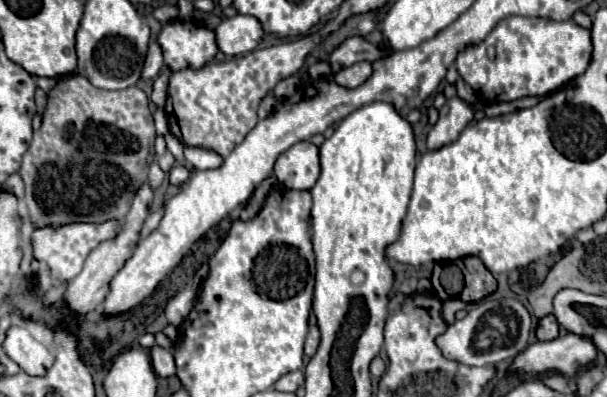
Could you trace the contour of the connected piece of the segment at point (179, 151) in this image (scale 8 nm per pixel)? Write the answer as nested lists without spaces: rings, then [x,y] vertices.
[[[172,133],[166,134],[164,138],[166,141],[167,149],[173,154],[178,162],[181,162],[184,159],[184,145],[182,145],[182,143],[180,143],[180,141],[178,141],[178,139],[172,135]]]

